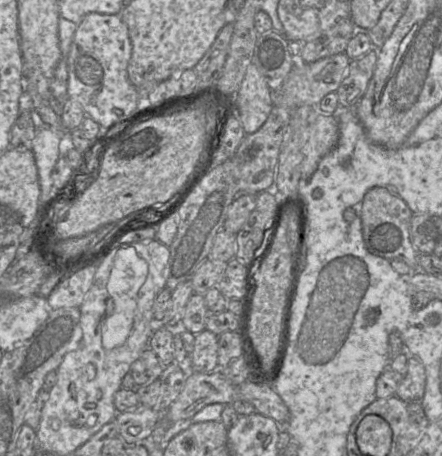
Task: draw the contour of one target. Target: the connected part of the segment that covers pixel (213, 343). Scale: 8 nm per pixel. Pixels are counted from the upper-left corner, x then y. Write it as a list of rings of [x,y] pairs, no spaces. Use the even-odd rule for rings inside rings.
[[[209,330],[195,335],[189,372],[212,372],[218,369],[218,336]]]

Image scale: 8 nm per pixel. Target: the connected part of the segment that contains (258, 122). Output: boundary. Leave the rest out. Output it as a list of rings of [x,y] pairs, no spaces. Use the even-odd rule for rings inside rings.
[[[255,64],[248,66],[234,97],[233,110],[237,108],[245,133],[251,134],[259,130],[268,118],[273,103],[272,91]]]

